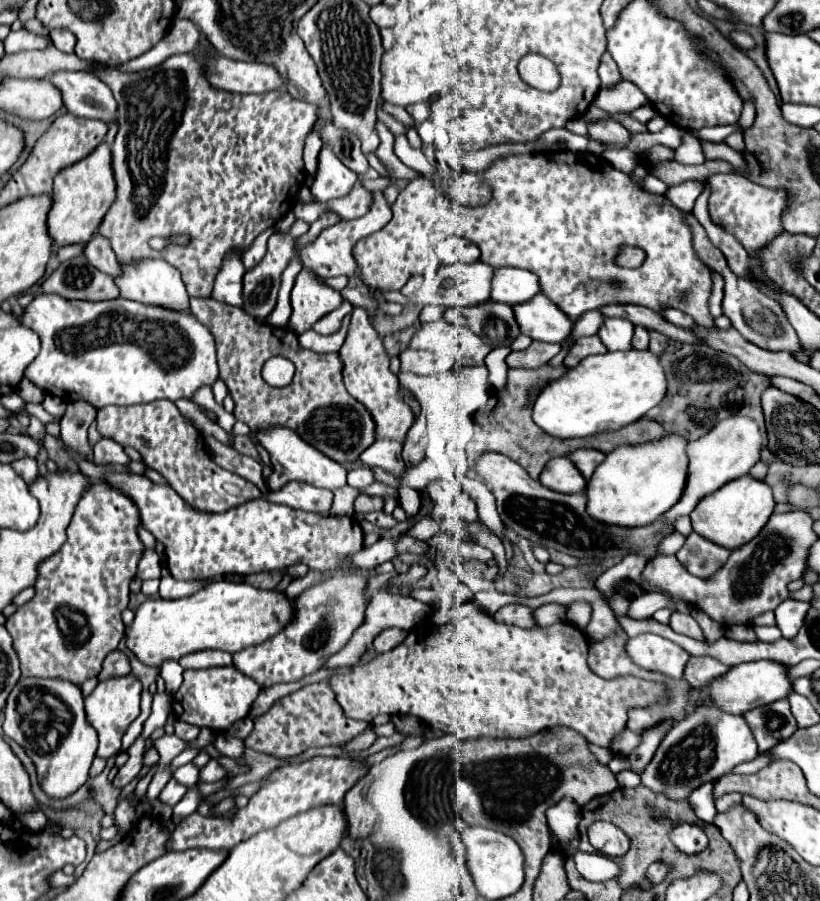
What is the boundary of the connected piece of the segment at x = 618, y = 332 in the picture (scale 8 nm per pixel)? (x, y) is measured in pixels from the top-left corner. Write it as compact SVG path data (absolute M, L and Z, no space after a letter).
M606 318L598 330L598 336L610 352L624 352L632 348L632 328L632 322L624 318Z

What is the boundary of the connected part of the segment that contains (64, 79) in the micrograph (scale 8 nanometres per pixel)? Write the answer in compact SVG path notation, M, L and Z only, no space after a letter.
M54 72L48 80L62 90L68 112L106 124L116 122L116 100L100 78L88 72Z

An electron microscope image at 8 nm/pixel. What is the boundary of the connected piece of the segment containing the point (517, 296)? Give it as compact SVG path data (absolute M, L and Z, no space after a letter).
M500 266L494 270L496 278L492 278L492 300L496 302L520 304L540 292L536 274L528 270L510 268L510 266Z

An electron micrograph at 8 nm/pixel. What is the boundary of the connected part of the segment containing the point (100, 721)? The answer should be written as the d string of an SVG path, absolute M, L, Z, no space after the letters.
M126 674L124 678L110 678L108 682L100 682L90 696L86 696L86 716L88 722L98 732L98 756L110 758L120 752L122 736L128 728L128 724L140 714L140 694L142 694L142 682L134 674Z

